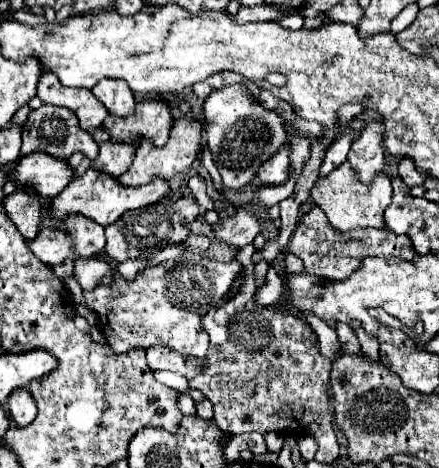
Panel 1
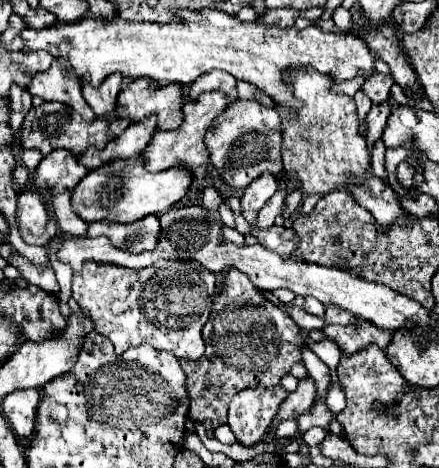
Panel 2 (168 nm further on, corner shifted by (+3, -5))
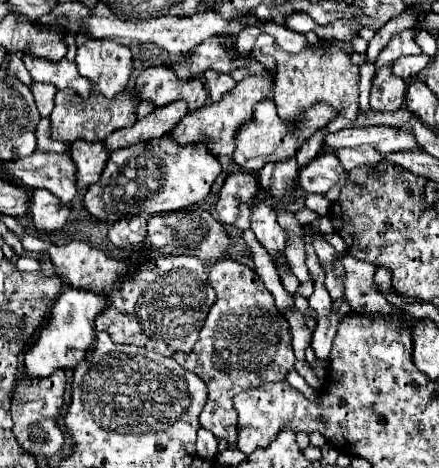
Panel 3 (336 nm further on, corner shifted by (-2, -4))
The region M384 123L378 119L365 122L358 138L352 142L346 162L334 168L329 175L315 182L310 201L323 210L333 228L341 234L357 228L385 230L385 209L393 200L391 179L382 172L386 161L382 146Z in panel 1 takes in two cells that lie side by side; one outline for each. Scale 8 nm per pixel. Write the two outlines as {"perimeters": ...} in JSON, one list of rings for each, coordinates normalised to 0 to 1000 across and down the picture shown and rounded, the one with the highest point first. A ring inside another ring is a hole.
{"perimeters":[[[[861,254],[831,261],[815,295],[802,303],[788,348],[800,353],[825,393],[843,397],[872,363],[879,344],[870,312],[875,263]]],[[[781,346],[761,359],[749,374],[718,389],[704,427],[736,449],[754,483],[772,491],[777,500],[806,491],[806,487],[877,491],[877,447],[895,427],[893,389],[882,372],[868,365],[843,397],[825,393],[800,353]]]]}

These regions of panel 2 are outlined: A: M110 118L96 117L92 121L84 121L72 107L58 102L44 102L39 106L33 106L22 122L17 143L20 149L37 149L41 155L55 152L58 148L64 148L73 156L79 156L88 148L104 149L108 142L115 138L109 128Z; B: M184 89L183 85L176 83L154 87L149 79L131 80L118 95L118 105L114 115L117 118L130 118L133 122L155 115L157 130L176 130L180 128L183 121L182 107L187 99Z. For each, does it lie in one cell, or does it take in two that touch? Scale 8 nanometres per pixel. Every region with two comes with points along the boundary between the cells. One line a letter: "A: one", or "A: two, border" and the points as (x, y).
A: one
B: one

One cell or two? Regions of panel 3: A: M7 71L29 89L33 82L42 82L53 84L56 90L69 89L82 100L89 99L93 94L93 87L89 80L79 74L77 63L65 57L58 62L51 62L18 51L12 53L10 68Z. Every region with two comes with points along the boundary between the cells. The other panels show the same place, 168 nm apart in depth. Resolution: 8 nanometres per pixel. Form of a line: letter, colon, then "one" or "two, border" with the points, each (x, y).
A: two, border (23, 54), (21, 59), (28, 74), (34, 81)

